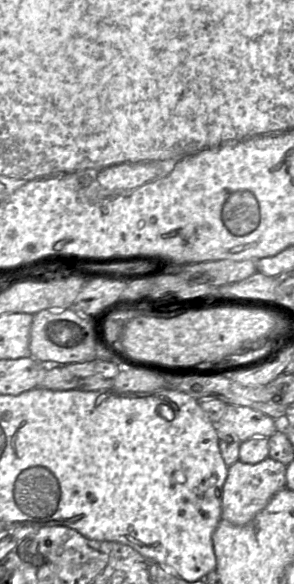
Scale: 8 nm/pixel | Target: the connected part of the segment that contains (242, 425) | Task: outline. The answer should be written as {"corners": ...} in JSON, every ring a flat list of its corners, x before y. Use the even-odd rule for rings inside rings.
{"corners":[[228,405,226,413,215,424,222,438,236,438,239,443,257,436,271,437,277,430,275,419,258,410,239,405]]}

